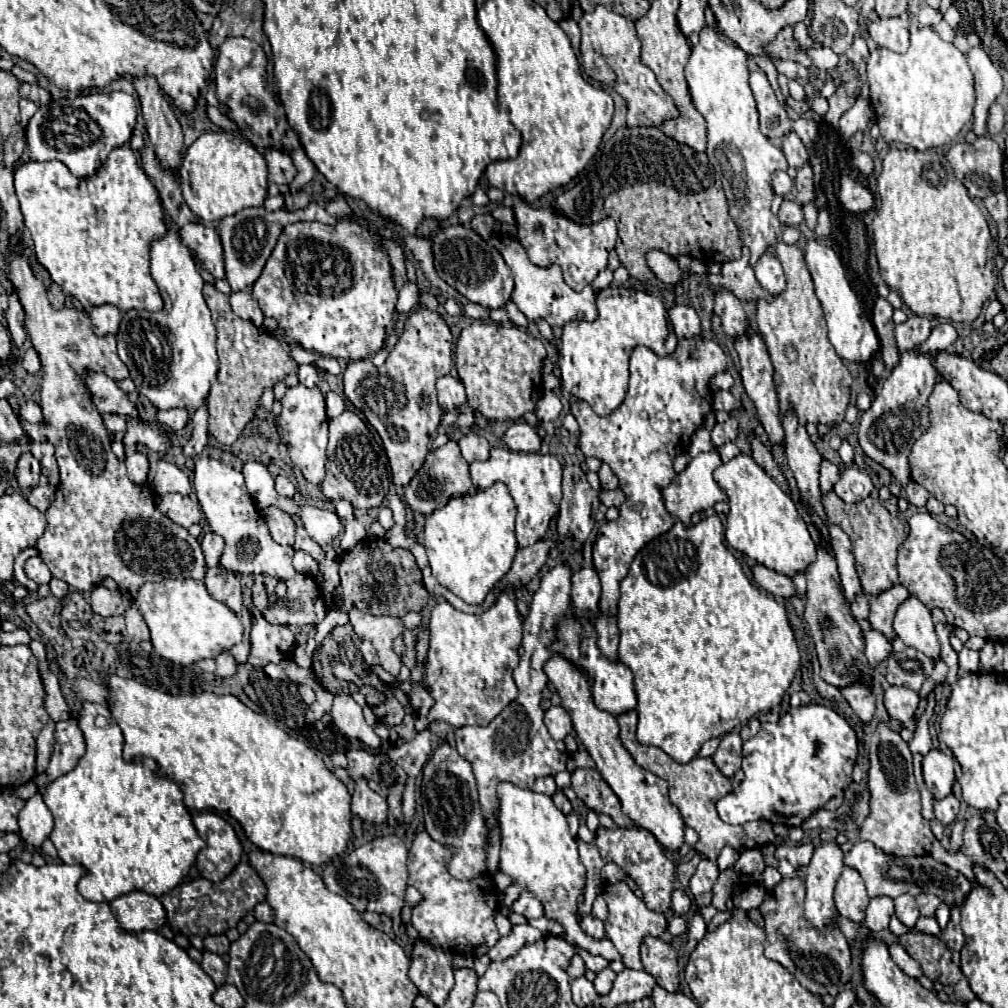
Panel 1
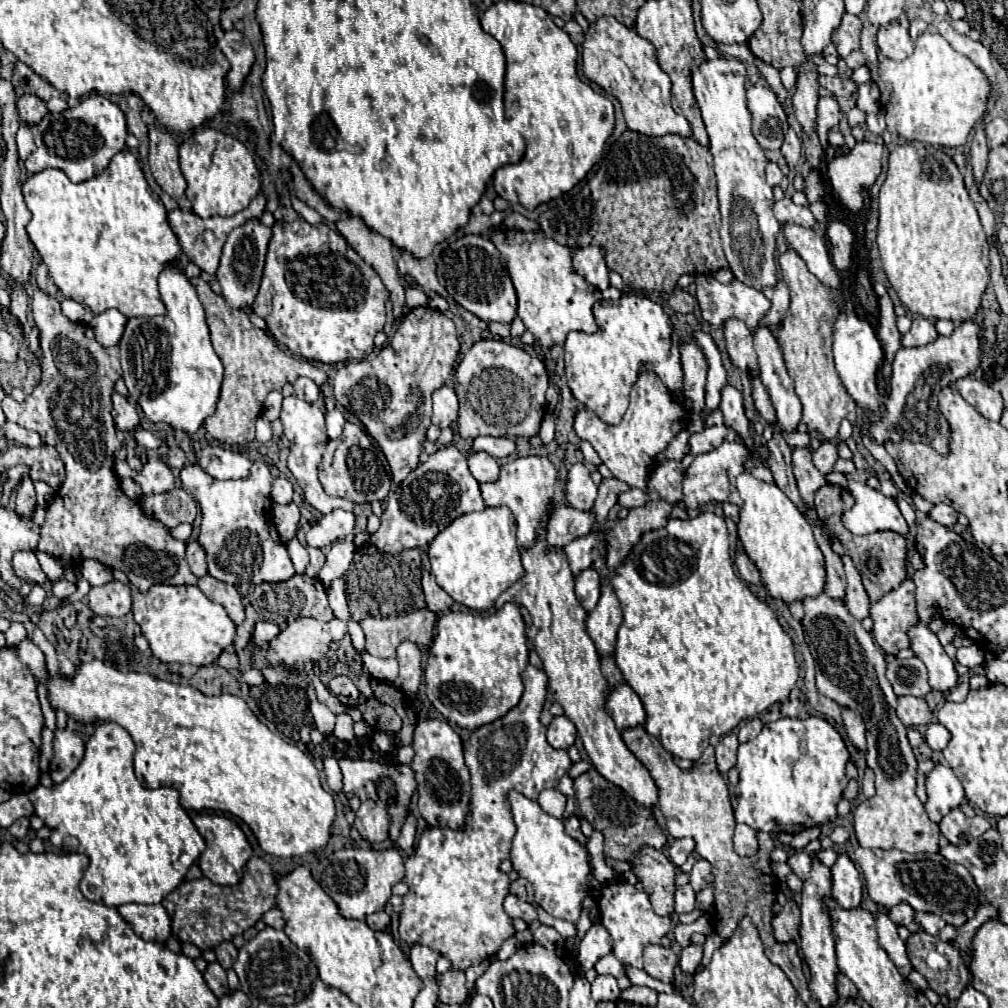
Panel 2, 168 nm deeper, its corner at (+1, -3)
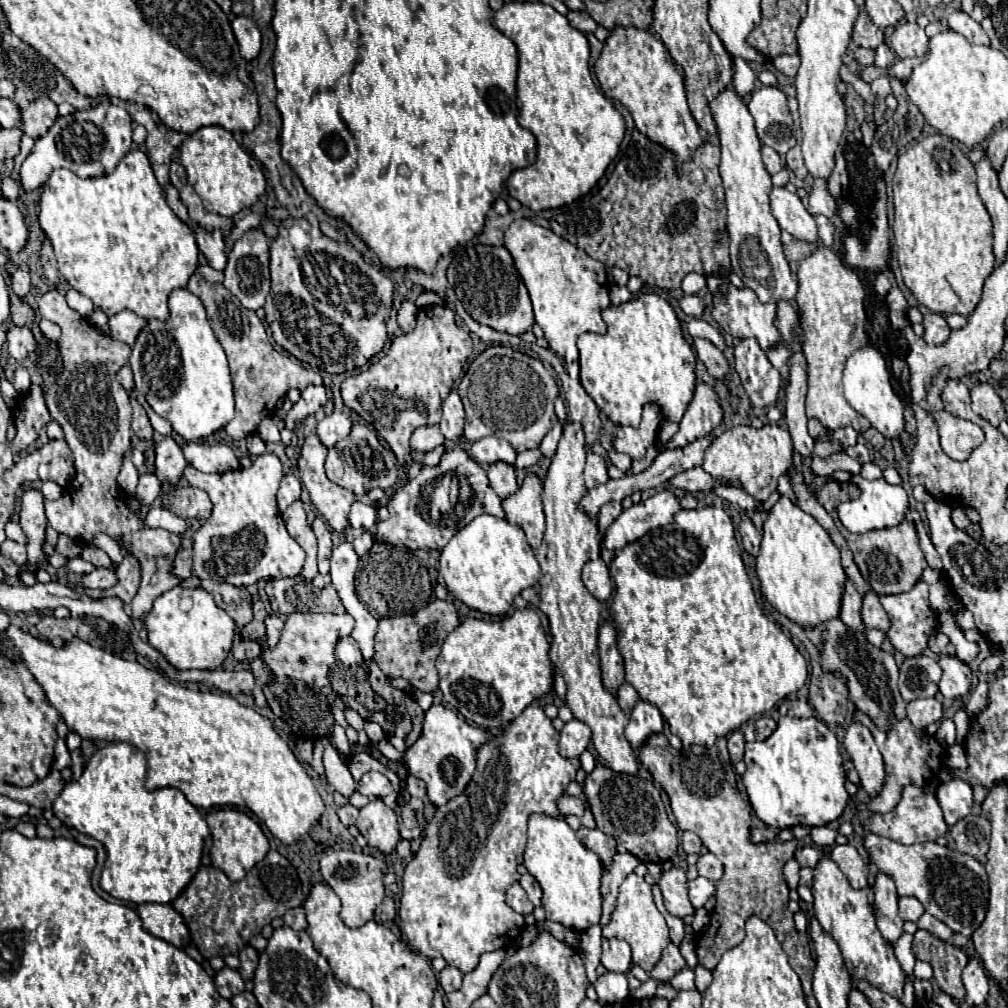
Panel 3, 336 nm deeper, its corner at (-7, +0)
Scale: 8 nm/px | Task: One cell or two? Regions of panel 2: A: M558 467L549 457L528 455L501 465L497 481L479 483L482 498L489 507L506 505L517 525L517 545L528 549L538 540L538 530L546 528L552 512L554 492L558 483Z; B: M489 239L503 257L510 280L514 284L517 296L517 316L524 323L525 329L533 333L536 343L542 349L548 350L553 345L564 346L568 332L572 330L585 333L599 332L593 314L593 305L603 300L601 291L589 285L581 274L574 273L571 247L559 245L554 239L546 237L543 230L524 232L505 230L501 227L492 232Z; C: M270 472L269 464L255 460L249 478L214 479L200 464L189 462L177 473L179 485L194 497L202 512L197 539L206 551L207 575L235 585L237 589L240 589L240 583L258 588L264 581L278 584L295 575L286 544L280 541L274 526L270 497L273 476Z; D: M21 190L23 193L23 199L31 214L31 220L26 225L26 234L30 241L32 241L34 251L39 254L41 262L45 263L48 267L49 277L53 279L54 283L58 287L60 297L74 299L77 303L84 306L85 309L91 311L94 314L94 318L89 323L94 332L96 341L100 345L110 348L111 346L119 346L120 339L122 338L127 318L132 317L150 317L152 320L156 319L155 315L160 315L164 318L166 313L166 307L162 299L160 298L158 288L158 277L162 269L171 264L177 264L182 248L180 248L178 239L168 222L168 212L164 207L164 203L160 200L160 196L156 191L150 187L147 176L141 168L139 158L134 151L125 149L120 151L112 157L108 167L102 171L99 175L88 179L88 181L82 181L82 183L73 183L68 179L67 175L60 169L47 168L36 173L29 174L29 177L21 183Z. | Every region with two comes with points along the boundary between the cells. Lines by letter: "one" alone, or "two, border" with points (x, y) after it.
A: one
B: one
C: one
D: two, border (94, 314), (112, 307), (116, 308), (126, 318)

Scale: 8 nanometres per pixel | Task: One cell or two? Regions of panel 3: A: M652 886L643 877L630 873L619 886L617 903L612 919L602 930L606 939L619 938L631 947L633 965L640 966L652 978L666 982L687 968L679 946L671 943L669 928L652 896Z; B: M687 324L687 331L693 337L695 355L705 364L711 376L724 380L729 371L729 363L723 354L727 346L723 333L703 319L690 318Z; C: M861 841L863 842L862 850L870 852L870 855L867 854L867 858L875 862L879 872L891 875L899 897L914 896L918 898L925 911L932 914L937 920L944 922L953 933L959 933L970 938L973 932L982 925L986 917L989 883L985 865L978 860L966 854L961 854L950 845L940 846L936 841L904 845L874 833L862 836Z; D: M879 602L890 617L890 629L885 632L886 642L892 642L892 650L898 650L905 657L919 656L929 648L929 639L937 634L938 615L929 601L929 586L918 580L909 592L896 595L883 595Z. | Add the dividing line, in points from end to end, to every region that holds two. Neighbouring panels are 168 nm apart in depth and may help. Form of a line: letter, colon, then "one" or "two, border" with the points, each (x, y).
A: two, border (671, 943), (661, 952), (649, 973)
B: two, border (693, 337), (705, 337), (723, 350)
C: one
D: one

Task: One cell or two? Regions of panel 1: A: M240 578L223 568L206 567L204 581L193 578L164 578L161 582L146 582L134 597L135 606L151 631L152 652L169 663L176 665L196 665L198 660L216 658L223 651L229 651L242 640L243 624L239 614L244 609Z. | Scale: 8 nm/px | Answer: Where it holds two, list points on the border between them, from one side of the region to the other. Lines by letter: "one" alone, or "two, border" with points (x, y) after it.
A: two, border (204, 581), (206, 590), (213, 597), (222, 601), (238, 617)

